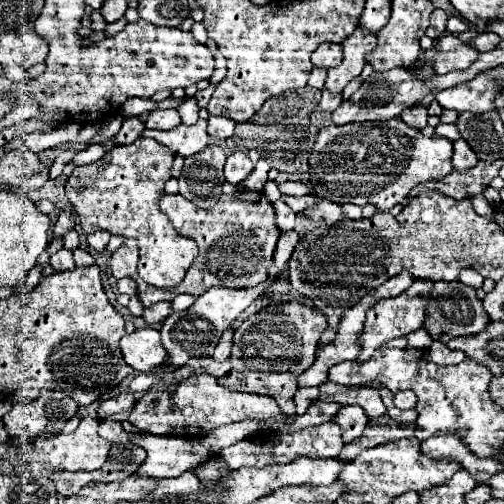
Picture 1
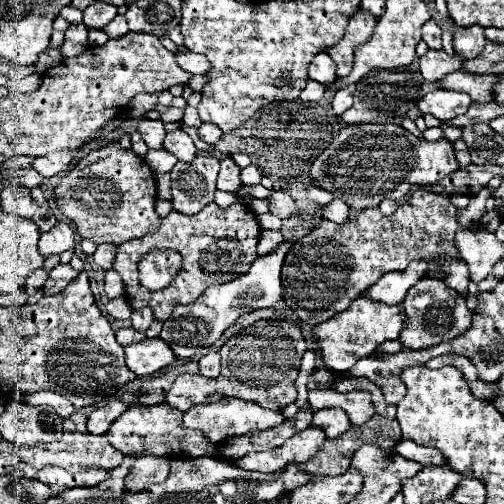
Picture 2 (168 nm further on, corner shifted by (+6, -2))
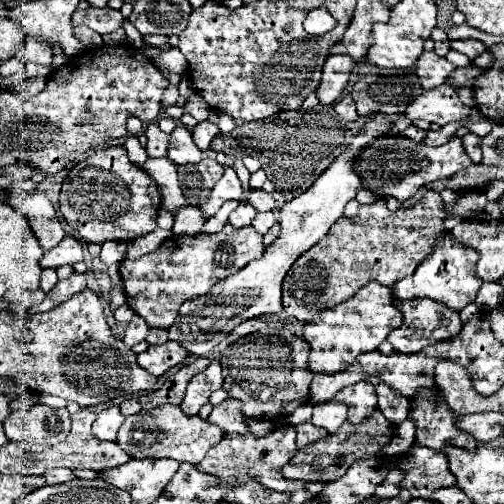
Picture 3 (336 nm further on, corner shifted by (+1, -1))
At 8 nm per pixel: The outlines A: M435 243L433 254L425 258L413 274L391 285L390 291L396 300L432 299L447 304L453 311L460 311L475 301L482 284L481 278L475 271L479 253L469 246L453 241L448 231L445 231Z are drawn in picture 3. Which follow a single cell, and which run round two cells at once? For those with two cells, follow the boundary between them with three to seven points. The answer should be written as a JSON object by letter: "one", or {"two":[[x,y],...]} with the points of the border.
{"A":"one"}

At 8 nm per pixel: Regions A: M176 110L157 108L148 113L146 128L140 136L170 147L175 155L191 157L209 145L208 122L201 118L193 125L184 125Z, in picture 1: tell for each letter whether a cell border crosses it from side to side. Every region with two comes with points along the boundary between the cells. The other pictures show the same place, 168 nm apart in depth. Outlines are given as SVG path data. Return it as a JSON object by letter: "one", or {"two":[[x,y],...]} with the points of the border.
{"A":{"two":[[181,123],[168,129],[146,128]]}}

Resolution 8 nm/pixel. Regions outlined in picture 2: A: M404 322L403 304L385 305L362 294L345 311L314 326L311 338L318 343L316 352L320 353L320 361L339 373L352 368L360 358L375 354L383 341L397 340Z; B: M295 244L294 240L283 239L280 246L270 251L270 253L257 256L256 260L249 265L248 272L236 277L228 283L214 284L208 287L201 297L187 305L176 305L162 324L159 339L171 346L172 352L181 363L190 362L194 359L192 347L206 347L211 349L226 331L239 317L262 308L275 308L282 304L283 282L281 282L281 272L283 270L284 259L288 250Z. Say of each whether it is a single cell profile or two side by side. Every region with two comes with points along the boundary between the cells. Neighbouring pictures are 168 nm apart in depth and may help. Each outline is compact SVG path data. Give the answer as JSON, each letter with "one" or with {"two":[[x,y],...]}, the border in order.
{"A":"one","B":"one"}

